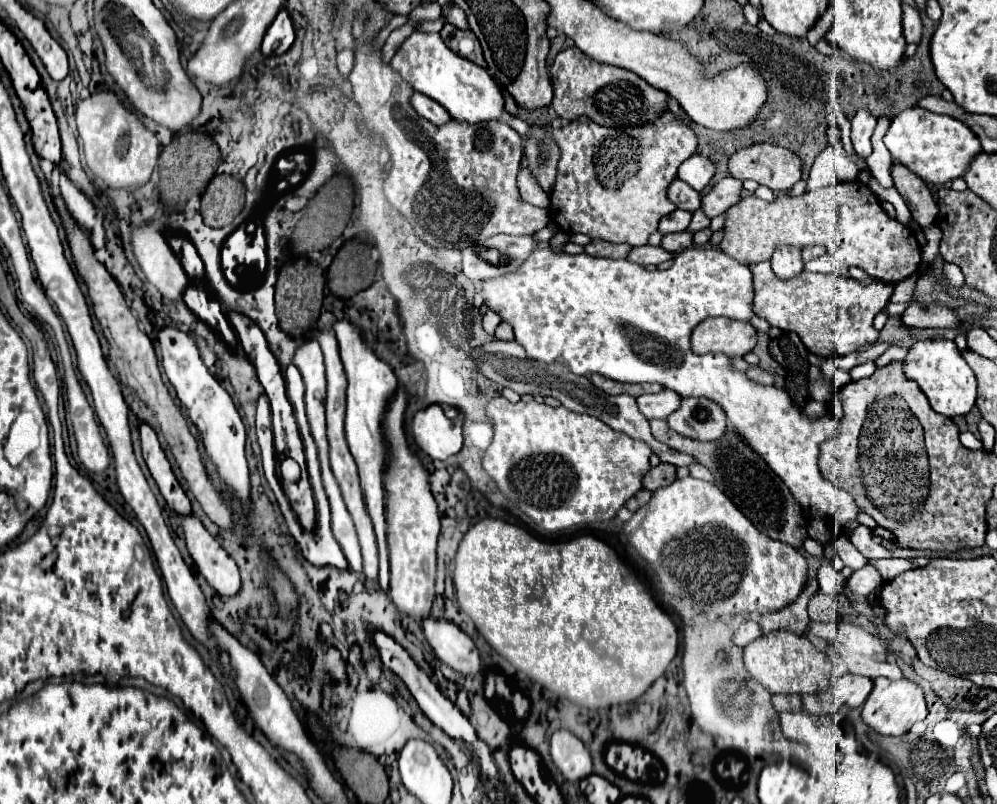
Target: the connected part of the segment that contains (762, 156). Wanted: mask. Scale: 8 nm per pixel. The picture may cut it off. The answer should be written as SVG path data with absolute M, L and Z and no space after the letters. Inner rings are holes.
M754 144L738 150L728 162L738 180L756 180L774 192L788 192L802 178L802 160L776 144Z

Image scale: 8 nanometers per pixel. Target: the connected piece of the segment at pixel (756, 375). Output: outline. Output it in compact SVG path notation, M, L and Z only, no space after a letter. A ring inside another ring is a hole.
M752 366L746 370L746 374L754 380L754 382L760 382L760 384L774 384L774 376L768 372L768 370L762 370L760 366Z

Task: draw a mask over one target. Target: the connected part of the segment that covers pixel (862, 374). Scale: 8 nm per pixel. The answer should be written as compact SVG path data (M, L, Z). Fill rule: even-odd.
M870 360L870 362L864 362L864 364L854 366L854 368L850 370L850 376L852 376L852 380L860 380L860 378L868 378L868 376L872 376L874 370L876 370L876 364Z

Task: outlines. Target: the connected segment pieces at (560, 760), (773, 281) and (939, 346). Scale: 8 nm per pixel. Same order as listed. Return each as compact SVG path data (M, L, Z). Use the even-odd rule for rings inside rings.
M556 730L550 738L550 754L558 770L564 774L566 780L578 782L586 778L586 774L592 774L592 756L582 744L580 738L576 738L568 730Z
M768 260L750 264L750 270L754 274L752 310L766 318L770 326L796 332L806 348L820 358L844 356L860 346L874 344L878 338L874 316L888 304L894 290L894 286L886 282L862 284L842 274L814 274L806 270L802 270L800 276L780 280Z
M920 340L916 342L906 360L904 370L910 380L916 380L922 392L926 394L930 406L948 418L954 416L966 416L974 404L976 404L976 376L972 368L966 364L962 354L956 350L956 344L952 340Z

